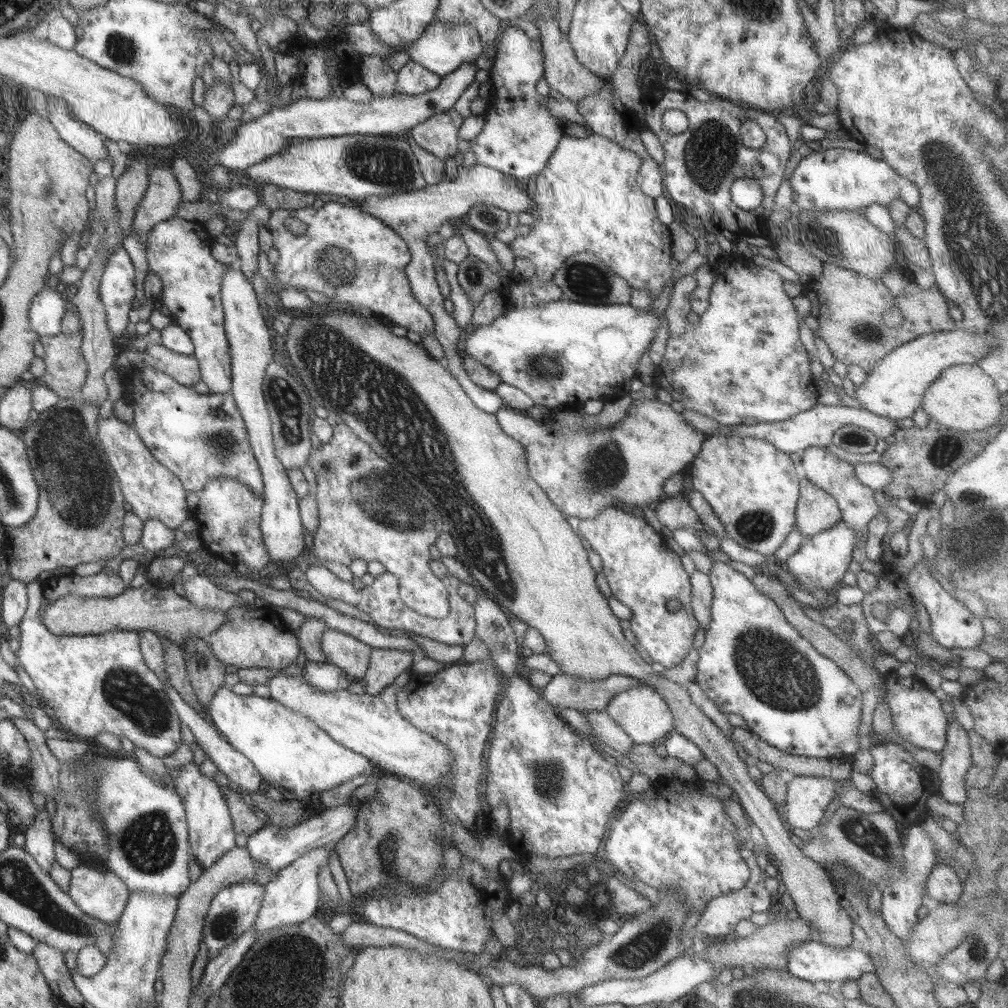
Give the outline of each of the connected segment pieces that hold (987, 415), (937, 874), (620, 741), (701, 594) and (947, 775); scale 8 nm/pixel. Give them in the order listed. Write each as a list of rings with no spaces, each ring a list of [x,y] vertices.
[[[958,364],[940,372],[940,377],[925,392],[921,407],[930,418],[947,429],[974,432],[986,430],[998,422],[998,416],[1002,414],[1002,396],[1004,395],[996,388],[994,380],[984,374],[978,365]]]
[[[938,862],[928,875],[926,892],[930,898],[940,903],[956,903],[967,885],[963,885],[960,876],[947,862]]]
[[[583,712],[589,722],[593,734],[604,744],[626,754],[633,746],[634,741],[621,726],[605,712]]]
[[[694,571],[689,576],[691,583],[691,604],[692,611],[696,620],[698,620],[699,627],[708,630],[710,625],[710,610],[713,598],[713,589],[709,580],[708,574],[703,574],[699,571]]]
[[[957,718],[947,724],[947,741],[940,754],[943,759],[938,768],[941,776],[938,793],[952,804],[963,804],[966,800],[965,776],[974,765],[968,731],[960,725]]]

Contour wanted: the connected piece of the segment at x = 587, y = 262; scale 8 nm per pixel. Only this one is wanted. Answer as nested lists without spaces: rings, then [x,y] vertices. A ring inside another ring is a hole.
[[[592,253],[569,256],[557,268],[553,281],[564,291],[568,300],[584,304],[628,304],[631,302],[631,286],[626,279],[616,274],[604,261]]]

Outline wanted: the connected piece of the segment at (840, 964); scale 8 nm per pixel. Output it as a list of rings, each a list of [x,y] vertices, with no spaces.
[[[818,940],[804,941],[789,948],[787,952],[787,971],[802,980],[814,982],[831,982],[842,984],[850,979],[857,979],[865,972],[875,972],[879,967],[868,955],[868,951],[849,948],[834,950]]]

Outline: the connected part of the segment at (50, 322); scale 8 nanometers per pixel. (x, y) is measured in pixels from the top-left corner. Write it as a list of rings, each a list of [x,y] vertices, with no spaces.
[[[47,286],[33,298],[33,304],[30,305],[30,322],[43,337],[60,334],[63,316],[71,309],[68,290],[64,287],[57,289],[66,295],[61,296],[55,288]]]

